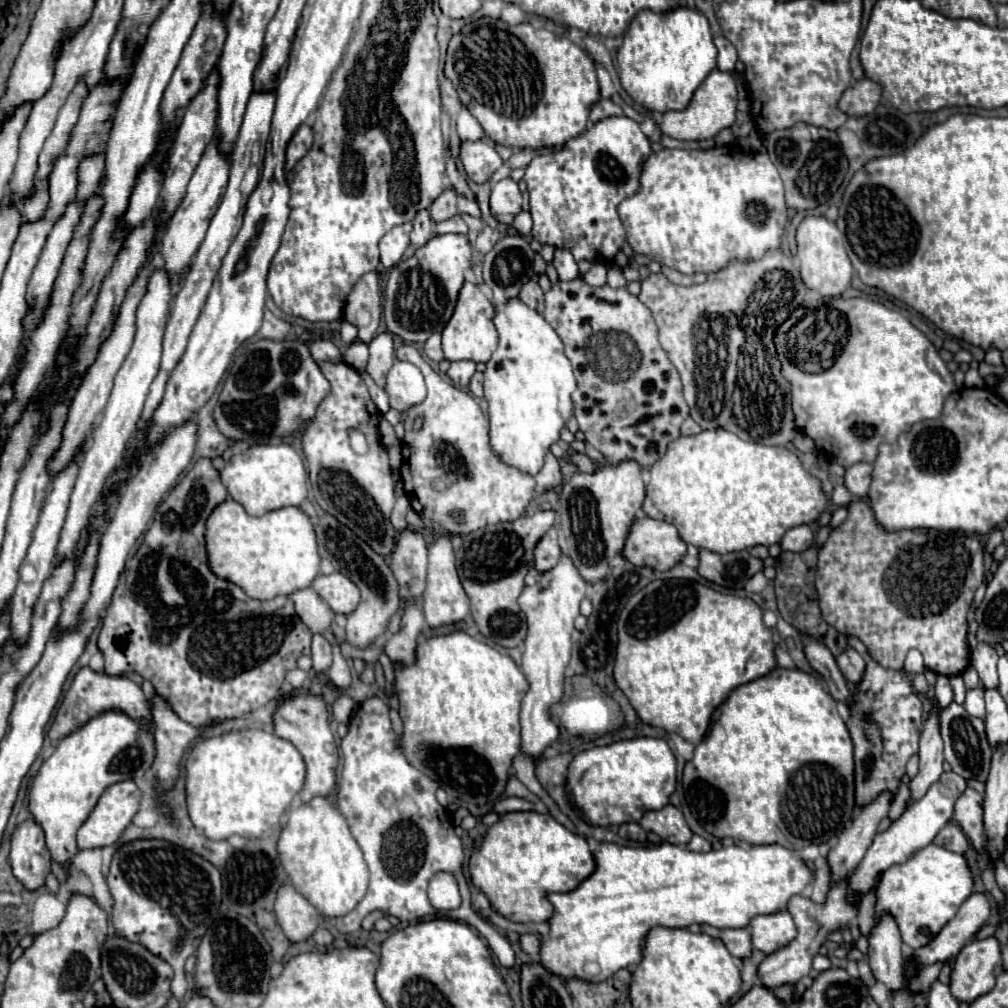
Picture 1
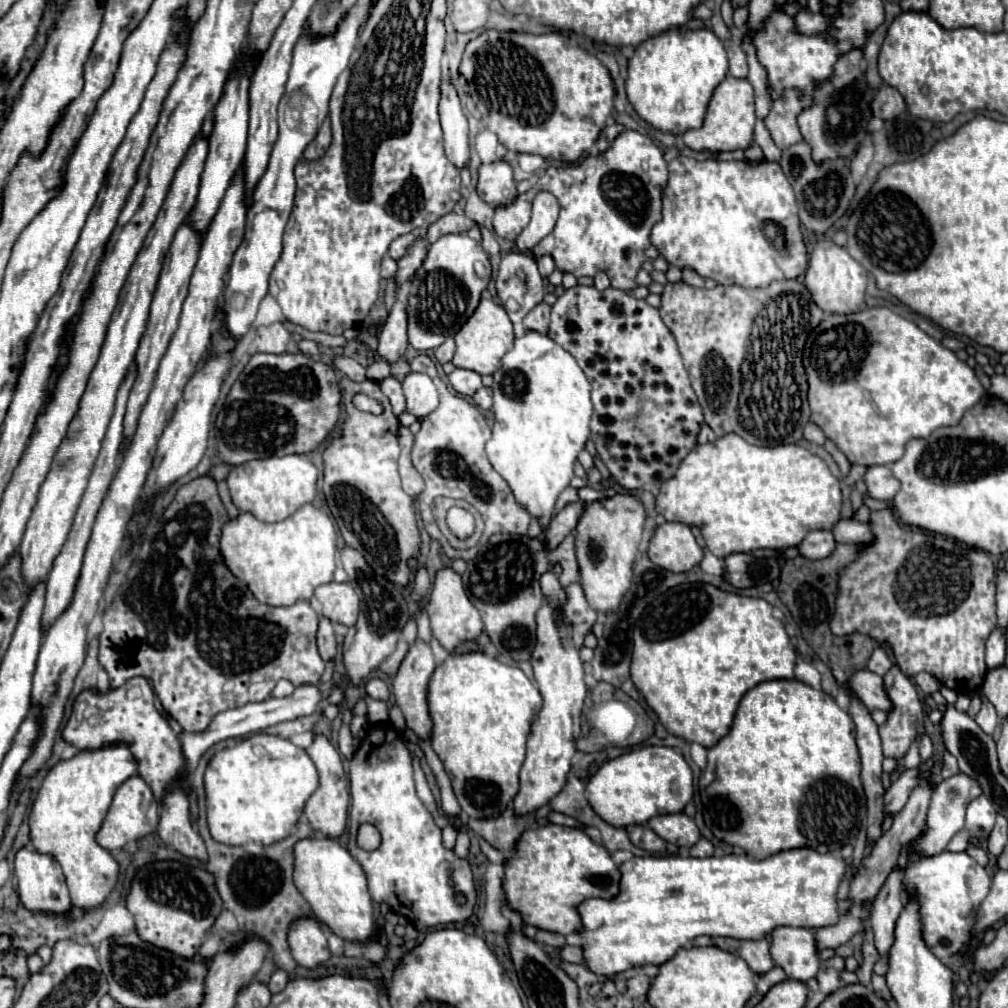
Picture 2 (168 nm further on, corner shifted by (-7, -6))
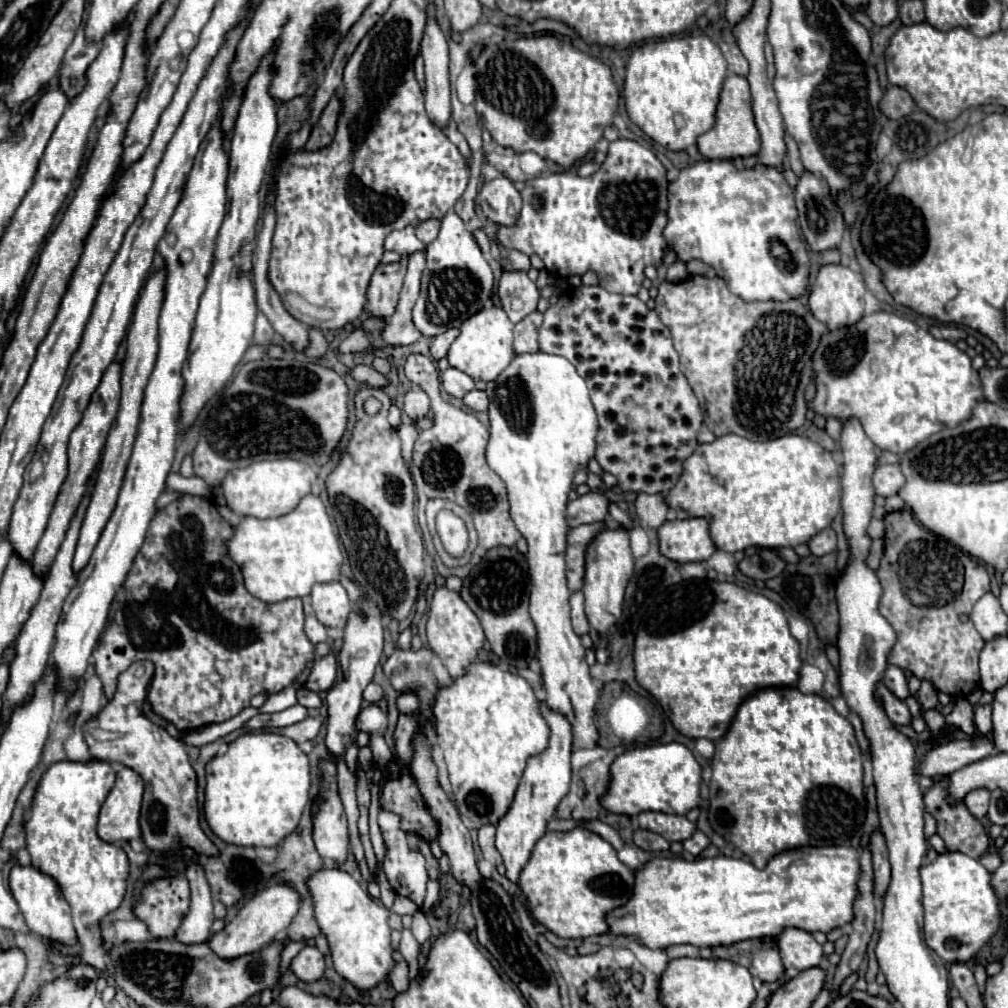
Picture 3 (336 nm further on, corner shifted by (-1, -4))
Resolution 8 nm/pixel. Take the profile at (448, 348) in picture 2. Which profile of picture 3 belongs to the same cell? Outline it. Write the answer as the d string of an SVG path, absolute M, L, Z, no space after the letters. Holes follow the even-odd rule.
M451 328L451 330L447 330L447 332L433 338L433 342L431 342L433 360L441 360L441 358L447 356L447 350L453 344L453 340L457 338L457 334L459 334L459 328Z

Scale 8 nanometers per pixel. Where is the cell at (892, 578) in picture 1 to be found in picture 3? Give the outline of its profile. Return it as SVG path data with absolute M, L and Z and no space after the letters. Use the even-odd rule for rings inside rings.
M891 512L885 516L885 554L877 570L883 584L883 596L879 602L879 612L891 622L897 632L897 644L889 654L889 664L895 664L919 680L929 680L937 692L945 692L953 698L967 698L979 688L979 652L983 648L983 638L971 624L971 620L961 622L963 614L969 614L973 604L989 592L989 572L987 568L967 556L955 544L935 536L931 530L917 524L917 520L907 512Z

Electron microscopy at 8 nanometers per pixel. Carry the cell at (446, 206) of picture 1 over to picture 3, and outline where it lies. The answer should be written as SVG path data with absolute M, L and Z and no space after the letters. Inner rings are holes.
M425 220L415 228L415 232L423 244L429 244L439 234L439 220Z

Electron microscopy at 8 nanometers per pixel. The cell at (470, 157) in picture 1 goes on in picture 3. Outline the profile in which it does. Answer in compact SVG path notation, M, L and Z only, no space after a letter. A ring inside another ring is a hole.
M505 176L483 184L477 202L483 214L497 226L513 226L521 212L521 194Z

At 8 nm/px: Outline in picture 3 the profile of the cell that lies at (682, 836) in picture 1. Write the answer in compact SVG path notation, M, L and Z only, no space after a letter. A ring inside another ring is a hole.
M641 812L637 816L639 826L651 832L661 834L669 842L683 842L691 838L695 832L695 824L689 822L685 816L677 814L663 814L663 812Z

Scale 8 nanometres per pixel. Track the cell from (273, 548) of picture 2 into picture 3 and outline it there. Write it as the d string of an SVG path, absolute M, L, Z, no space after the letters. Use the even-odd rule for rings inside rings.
M307 494L299 506L279 518L259 520L247 516L235 528L235 536L227 542L231 558L241 566L245 588L263 602L281 602L287 598L303 598L313 584L333 582L339 578L341 546L333 532L325 504L319 496Z

